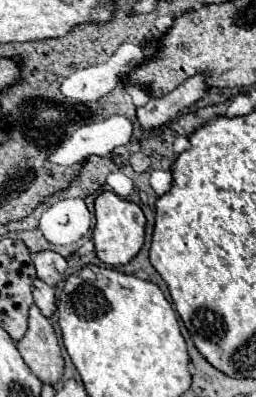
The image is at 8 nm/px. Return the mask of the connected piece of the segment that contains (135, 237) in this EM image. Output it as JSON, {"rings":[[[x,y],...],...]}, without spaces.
{"rings":[[[103,191],[95,199],[95,231],[93,231],[93,243],[95,243],[95,253],[97,257],[111,265],[111,267],[121,267],[127,265],[143,247],[145,243],[145,215],[141,207],[133,201],[127,201],[113,191]]]}

